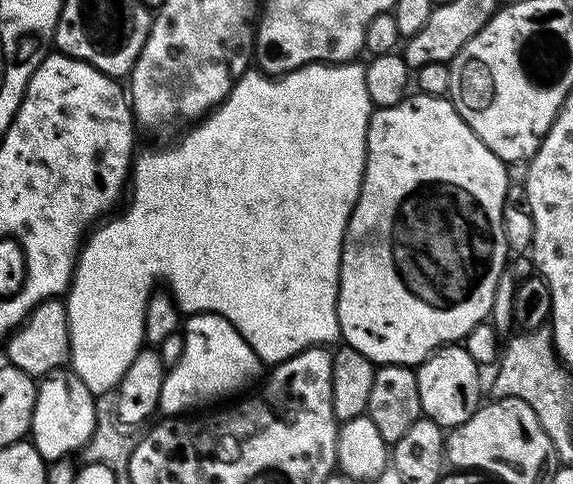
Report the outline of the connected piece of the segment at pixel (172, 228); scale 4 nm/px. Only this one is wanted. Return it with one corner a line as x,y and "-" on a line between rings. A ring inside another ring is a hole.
356,61
310,63
307,67
299,67
296,71
289,71
287,75
279,77
269,77
256,69
249,70
232,86
232,92
224,98
224,102
199,120
191,128
193,131
189,135
181,137
180,143
166,148
165,151
144,151
135,156
130,172
132,200
129,201
128,208
117,219
109,218
104,221
109,223
101,222
85,238
80,248
80,258
76,261
76,274
73,275
66,292
70,367
80,378
82,385
86,385
86,389
90,389
93,395
104,397
119,387
120,378
124,376
126,369
130,369
130,361
134,361
137,351
141,350
145,342
144,310
148,304
144,295
150,298
157,286
156,279
165,279
168,282
167,290
176,300
181,312
220,315
230,321
234,329
238,329
240,336
248,342
250,349
254,349
257,357
268,365
294,357
307,347
327,344
328,335
324,331
339,332
336,298
340,284
342,245
352,210
362,189
364,162
368,156
368,121
374,110
366,93
364,67
358,64

